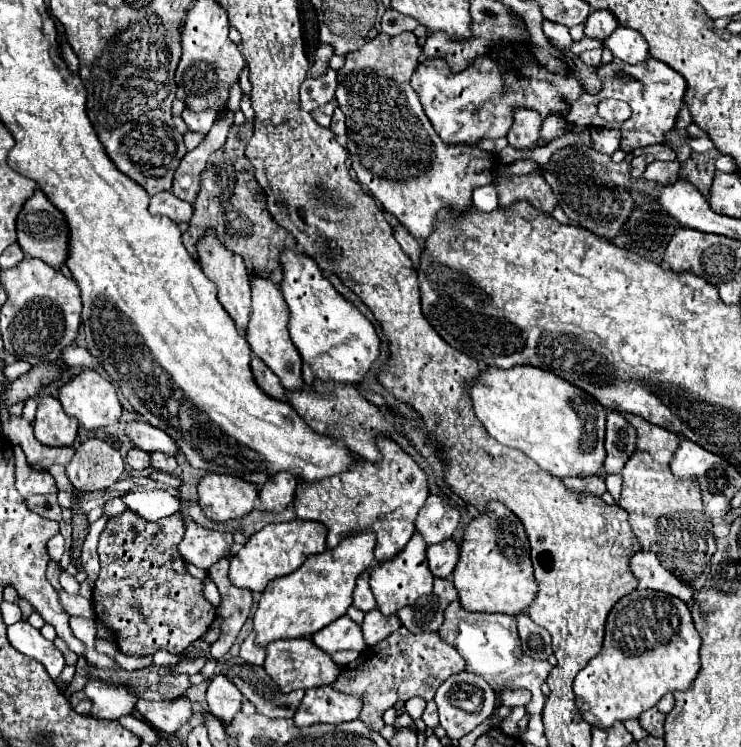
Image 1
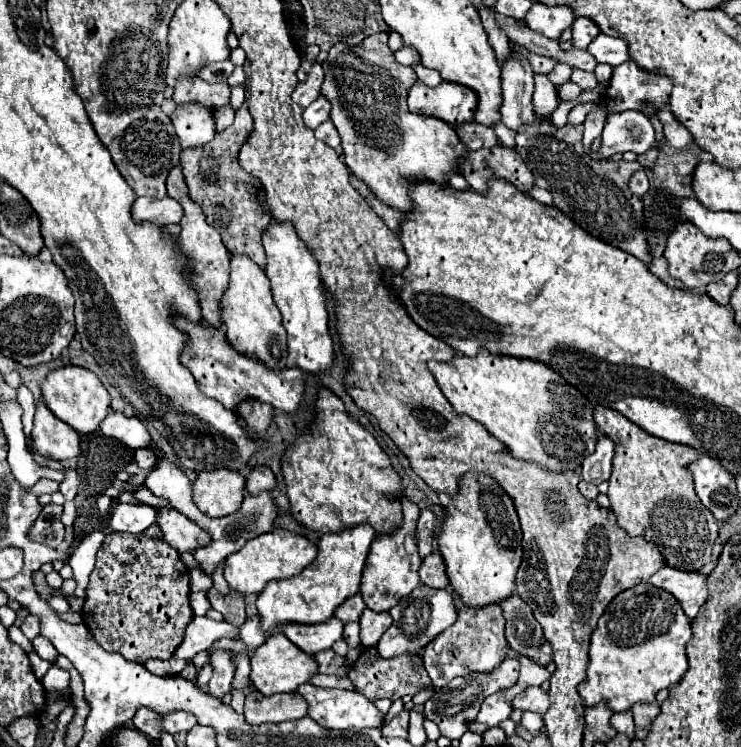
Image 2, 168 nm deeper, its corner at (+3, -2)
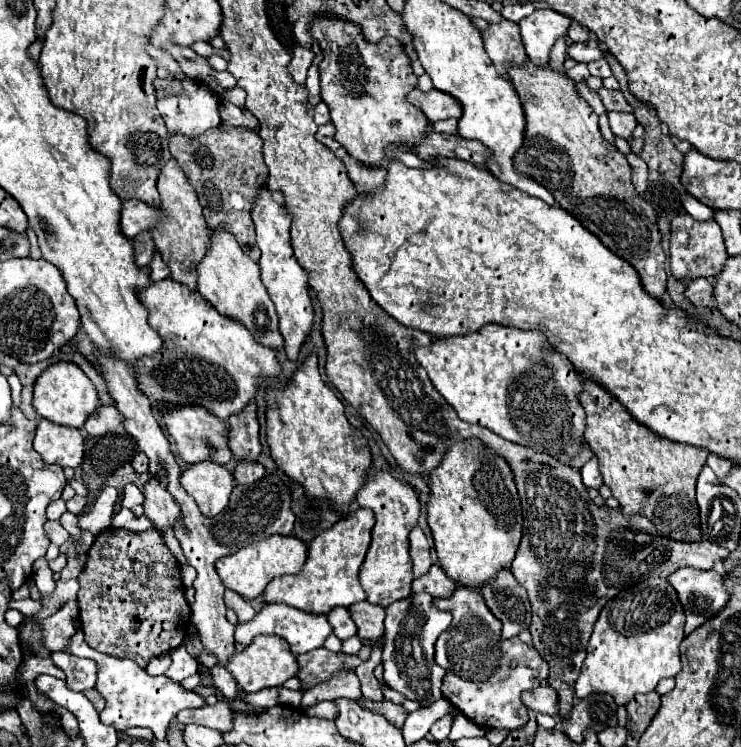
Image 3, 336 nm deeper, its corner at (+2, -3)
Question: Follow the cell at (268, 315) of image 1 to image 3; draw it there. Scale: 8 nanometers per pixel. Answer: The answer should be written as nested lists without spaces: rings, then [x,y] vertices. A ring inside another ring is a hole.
[[[210,230],[210,246],[204,254],[204,258],[196,264],[198,268],[198,292],[218,308],[218,312],[228,314],[232,318],[238,318],[252,334],[254,338],[268,346],[268,348],[280,348],[282,346],[282,334],[278,332],[278,316],[274,310],[274,304],[260,280],[260,270],[254,260],[250,260],[236,238],[230,232],[224,230]]]

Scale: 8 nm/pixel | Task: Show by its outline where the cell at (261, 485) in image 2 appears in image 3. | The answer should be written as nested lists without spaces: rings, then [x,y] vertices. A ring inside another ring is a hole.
[[[238,460],[234,468],[234,480],[238,484],[254,484],[266,474],[266,468],[260,462],[250,462],[250,460]]]

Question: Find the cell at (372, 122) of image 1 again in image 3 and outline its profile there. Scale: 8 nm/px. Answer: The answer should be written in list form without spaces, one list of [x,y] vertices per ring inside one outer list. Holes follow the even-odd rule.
[[[322,14],[314,16],[308,32],[320,44],[324,56],[320,62],[322,100],[330,108],[336,140],[350,156],[378,166],[384,160],[386,144],[412,146],[424,138],[428,120],[406,100],[406,94],[416,88],[416,76],[412,74],[404,46],[396,38],[368,42],[358,24]]]

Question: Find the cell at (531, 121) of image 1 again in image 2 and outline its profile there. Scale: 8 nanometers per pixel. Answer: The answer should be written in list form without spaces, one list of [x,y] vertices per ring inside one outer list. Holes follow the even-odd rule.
[[[511,53],[509,61],[503,65],[501,71],[501,87],[503,87],[503,103],[501,103],[501,119],[503,123],[519,131],[519,127],[535,123],[533,113],[533,71],[531,65],[515,57]]]

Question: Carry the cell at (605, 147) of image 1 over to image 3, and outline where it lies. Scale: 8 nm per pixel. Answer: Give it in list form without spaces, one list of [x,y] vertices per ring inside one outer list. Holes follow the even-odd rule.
[[[608,112],[608,118],[610,118],[610,128],[616,136],[628,140],[632,130],[636,128],[636,118],[630,114],[630,112]]]

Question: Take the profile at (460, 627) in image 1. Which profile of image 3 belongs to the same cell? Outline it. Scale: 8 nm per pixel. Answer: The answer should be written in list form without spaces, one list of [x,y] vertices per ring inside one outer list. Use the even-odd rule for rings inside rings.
[[[458,586],[452,598],[434,598],[434,604],[440,610],[448,610],[452,614],[450,628],[436,640],[436,664],[446,670],[442,682],[444,698],[448,698],[454,708],[458,708],[464,716],[482,728],[518,730],[526,726],[528,708],[520,702],[520,694],[540,686],[540,682],[548,678],[548,664],[542,660],[542,656],[518,638],[504,640],[500,636],[500,620],[492,616],[492,612],[484,606],[484,600],[472,588]],[[476,626],[482,630],[478,636]],[[512,662],[516,664],[514,668]],[[476,666],[480,672],[474,670]]]

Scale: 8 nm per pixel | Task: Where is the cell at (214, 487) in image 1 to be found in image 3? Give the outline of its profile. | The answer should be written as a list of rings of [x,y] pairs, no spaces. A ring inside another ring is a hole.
[[[200,462],[180,474],[180,484],[196,500],[202,514],[216,516],[228,506],[234,478],[220,464]]]

